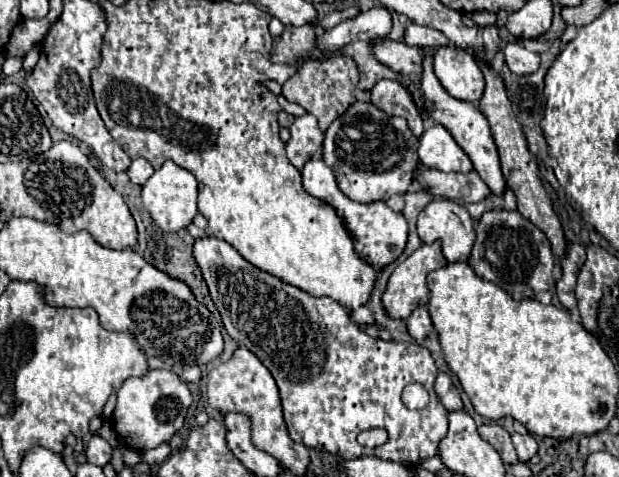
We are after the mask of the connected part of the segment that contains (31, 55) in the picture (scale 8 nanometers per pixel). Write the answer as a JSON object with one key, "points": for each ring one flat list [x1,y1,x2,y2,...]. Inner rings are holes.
{"points":[[35,44,35,46,25,54,25,58,23,58,23,70,25,70,25,72,31,72,31,70,35,68,37,60,39,60,39,44]]}

